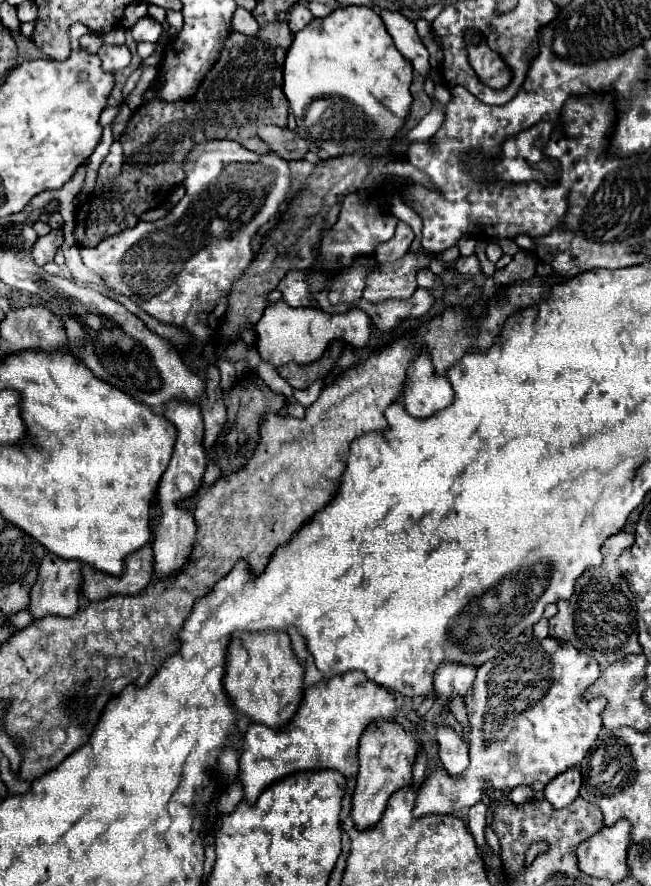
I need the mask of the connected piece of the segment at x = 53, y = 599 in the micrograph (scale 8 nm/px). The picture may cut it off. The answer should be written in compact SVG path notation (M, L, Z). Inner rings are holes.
M46 554L38 580L30 592L30 614L34 620L48 614L72 616L78 610L78 592L82 576L76 560L62 560L56 554Z

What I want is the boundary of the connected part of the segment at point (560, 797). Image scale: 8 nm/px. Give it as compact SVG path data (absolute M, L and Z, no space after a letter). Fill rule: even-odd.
M570 768L570 770L562 772L560 776L556 776L556 780L546 784L546 788L544 788L546 800L550 804L554 804L554 808L564 808L564 806L572 804L572 800L576 800L578 792L580 792L580 784L582 784L580 770Z

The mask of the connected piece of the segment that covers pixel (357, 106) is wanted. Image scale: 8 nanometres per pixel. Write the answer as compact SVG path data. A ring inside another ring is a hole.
M368 6L338 8L332 14L328 14L326 24L320 18L314 18L306 28L294 34L294 42L288 48L288 54L284 60L282 90L290 102L290 110L296 116L298 134L306 142L312 142L324 152L328 152L332 158L342 154L352 154L356 150L366 150L366 146L374 146L378 140L382 140L380 144L386 146L384 140L394 138L394 134L404 124L404 116L410 110L410 104L412 104L412 96L408 90L410 84L412 84L412 68L408 68L408 62L400 56L400 52L392 44L392 38L386 32L380 16ZM316 100L332 100L332 106L330 106L332 118L326 118L318 124L310 124L306 120L306 112L308 112L308 106Z

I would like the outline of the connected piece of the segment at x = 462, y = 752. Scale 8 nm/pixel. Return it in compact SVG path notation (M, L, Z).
M438 728L438 744L440 744L440 760L450 776L460 776L468 766L468 746L462 742L452 728Z

